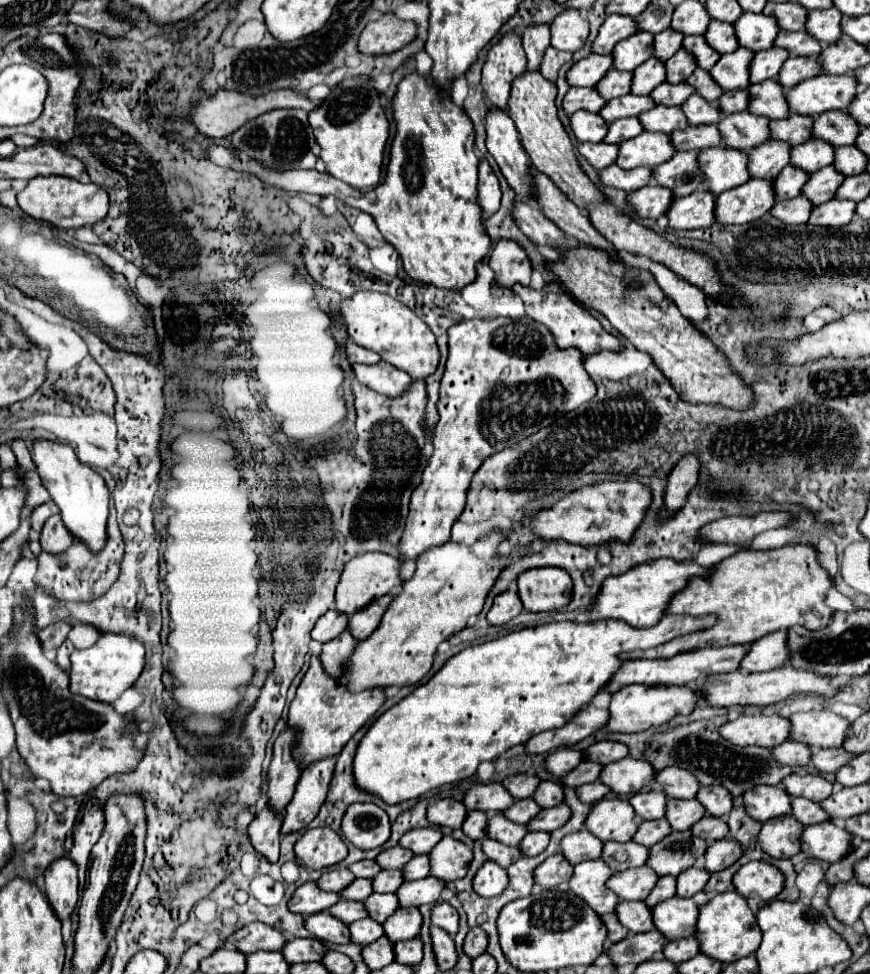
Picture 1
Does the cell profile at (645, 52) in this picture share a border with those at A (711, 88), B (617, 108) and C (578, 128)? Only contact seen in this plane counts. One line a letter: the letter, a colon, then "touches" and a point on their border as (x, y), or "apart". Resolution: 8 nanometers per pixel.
A: apart
B: apart
C: apart

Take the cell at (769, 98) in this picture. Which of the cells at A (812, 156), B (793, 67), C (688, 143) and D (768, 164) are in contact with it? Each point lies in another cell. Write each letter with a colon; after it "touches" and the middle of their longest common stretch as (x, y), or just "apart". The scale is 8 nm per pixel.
A: apart
B: touches (781, 84)
C: apart
D: apart

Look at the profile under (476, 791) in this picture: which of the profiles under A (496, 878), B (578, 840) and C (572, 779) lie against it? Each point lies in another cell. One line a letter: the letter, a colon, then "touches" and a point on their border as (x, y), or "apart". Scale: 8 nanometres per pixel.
A: apart
B: apart
C: apart

